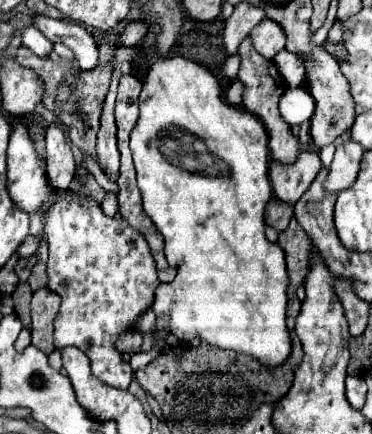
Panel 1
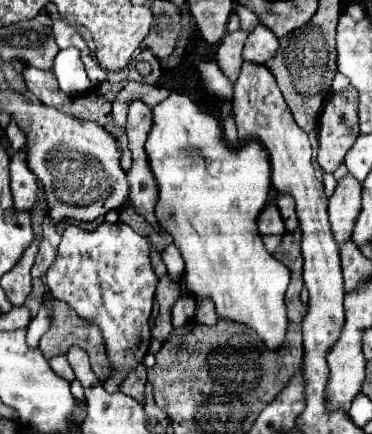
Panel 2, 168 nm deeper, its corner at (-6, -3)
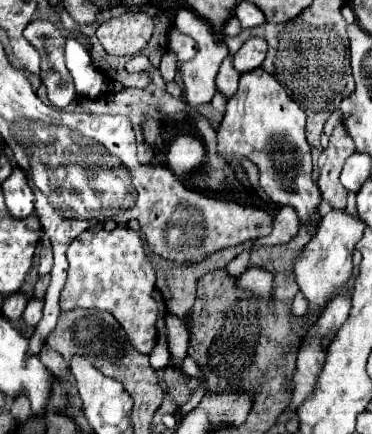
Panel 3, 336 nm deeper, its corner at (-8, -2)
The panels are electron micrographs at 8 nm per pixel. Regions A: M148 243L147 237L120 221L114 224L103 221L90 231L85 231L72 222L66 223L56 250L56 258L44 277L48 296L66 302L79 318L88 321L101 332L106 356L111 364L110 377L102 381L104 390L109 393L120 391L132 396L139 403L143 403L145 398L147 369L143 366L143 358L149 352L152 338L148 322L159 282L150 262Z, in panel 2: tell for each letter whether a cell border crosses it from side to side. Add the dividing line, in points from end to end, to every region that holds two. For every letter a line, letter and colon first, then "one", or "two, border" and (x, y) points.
A: two, border (142, 363), (134, 367), (125, 376), (119, 385), (119, 390)

